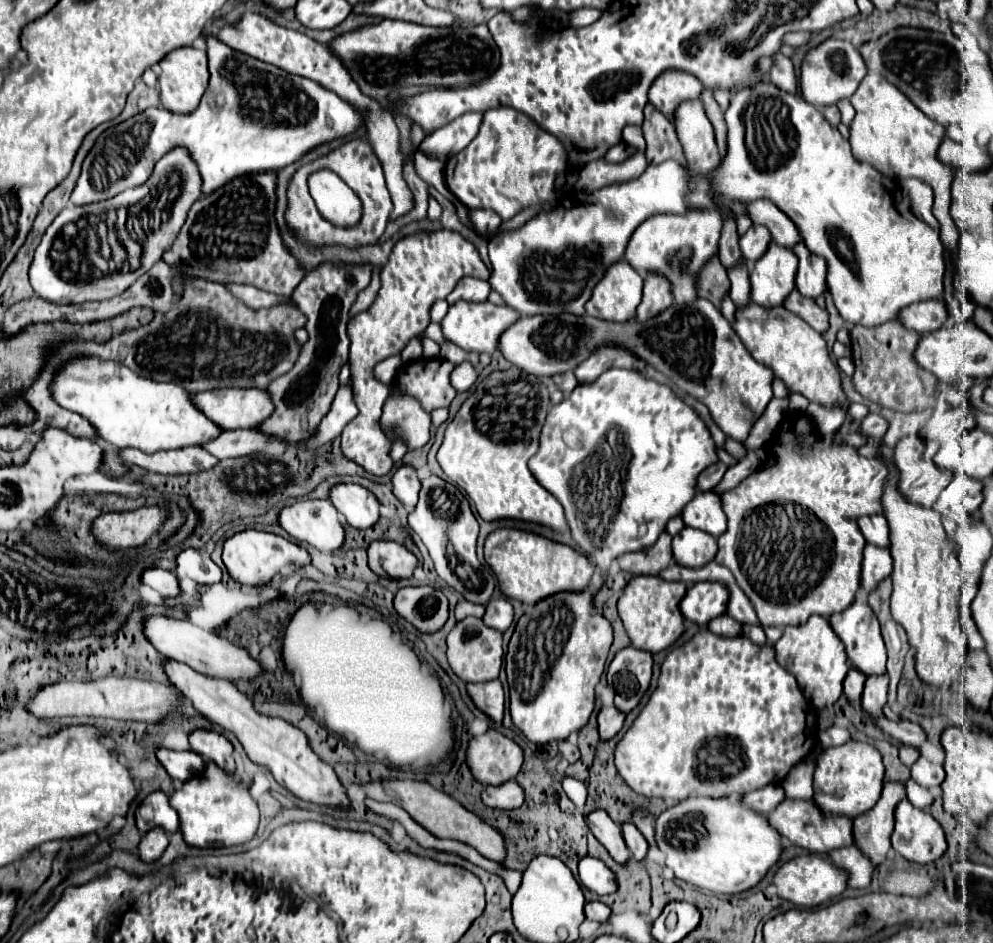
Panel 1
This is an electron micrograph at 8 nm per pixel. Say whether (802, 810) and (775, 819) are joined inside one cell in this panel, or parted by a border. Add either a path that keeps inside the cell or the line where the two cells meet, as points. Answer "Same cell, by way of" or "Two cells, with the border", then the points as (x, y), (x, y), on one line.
Same cell, by way of (777, 816)

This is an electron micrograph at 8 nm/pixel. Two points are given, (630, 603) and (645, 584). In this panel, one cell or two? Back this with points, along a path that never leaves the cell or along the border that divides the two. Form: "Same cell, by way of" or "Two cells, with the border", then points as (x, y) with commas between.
Same cell, by way of (630, 590)

